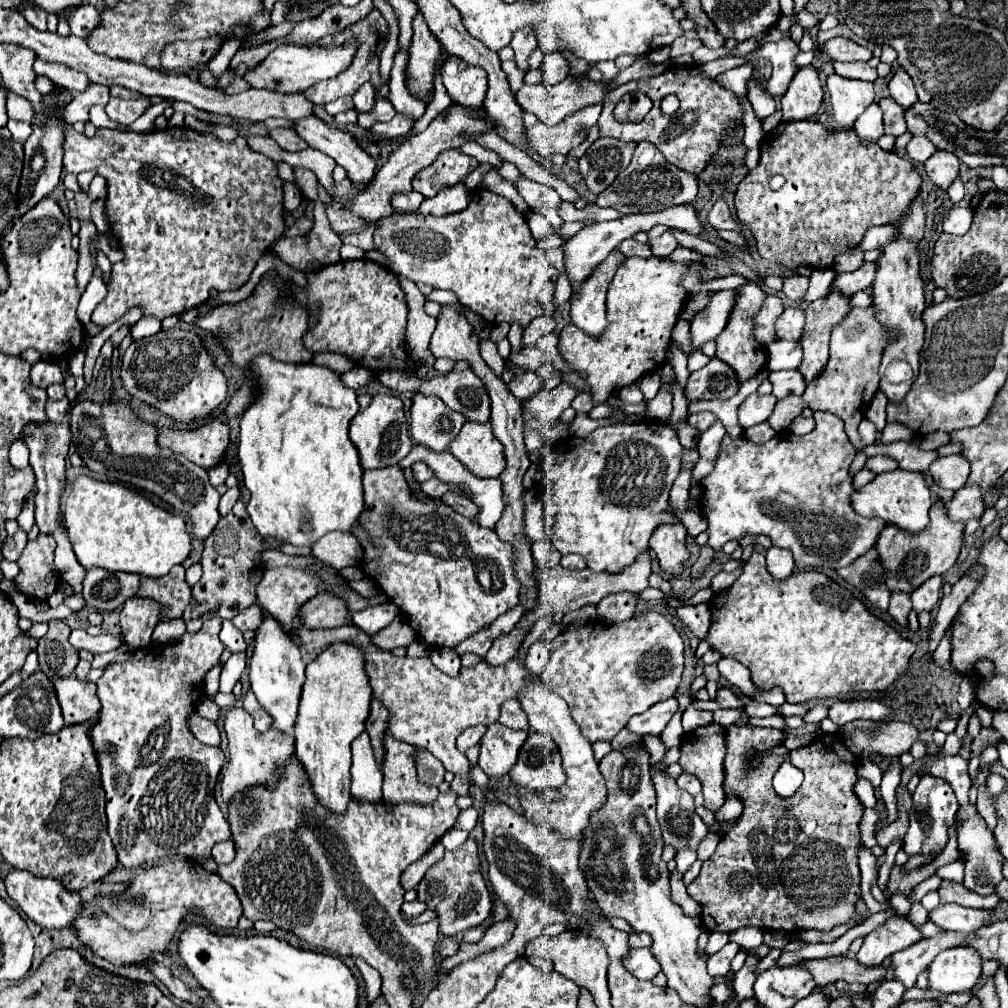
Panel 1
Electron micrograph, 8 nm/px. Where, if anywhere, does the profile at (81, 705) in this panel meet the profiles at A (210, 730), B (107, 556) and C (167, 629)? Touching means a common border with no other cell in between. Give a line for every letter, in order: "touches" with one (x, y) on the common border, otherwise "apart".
A: apart
B: apart
C: apart

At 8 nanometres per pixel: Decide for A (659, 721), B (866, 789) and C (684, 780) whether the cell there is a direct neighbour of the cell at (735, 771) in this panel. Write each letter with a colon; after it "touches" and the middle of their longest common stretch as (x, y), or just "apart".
A: apart
B: touches (857, 796)
C: apart

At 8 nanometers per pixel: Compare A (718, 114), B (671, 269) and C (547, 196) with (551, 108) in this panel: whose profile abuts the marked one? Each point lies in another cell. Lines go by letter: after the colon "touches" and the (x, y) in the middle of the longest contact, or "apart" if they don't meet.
A: touches (606, 95)
B: apart
C: apart

